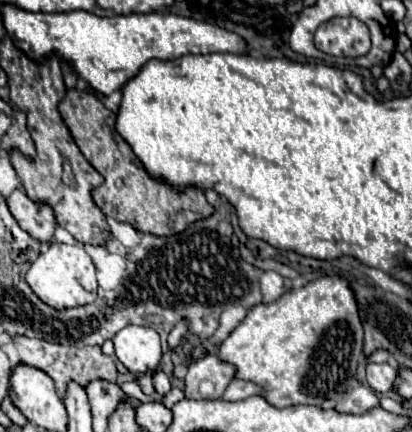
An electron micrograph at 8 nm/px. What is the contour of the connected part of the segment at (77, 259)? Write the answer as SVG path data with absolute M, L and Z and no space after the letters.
M52 241L48 249L44 249L38 259L30 265L26 273L26 283L32 287L32 291L50 307L54 309L68 309L78 305L88 305L96 299L96 269L92 259L86 255L80 243L76 245L64 245L58 241Z

